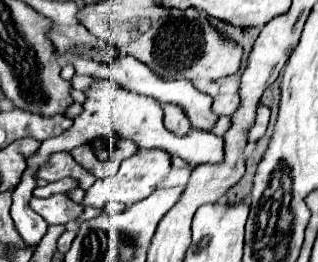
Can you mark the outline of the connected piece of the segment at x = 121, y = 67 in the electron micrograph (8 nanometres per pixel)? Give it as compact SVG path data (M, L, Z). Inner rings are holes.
M120 50L118 54L118 60L112 64L112 66L106 66L106 64L100 64L100 62L94 62L94 60L88 60L88 58L82 58L82 56L76 56L76 54L70 54L68 56L70 64L76 68L76 74L88 74L92 78L108 78L108 80L114 80L120 88L124 90L130 90L130 92L136 92L140 96L150 96L154 98L156 102L160 104L174 104L174 106L180 106L184 110L184 114L188 116L192 128L200 128L200 130L210 130L216 122L216 114L210 110L210 104L212 104L212 98L198 92L188 80L162 80L160 76L156 76L146 64L138 62L136 58L128 56L124 50Z

